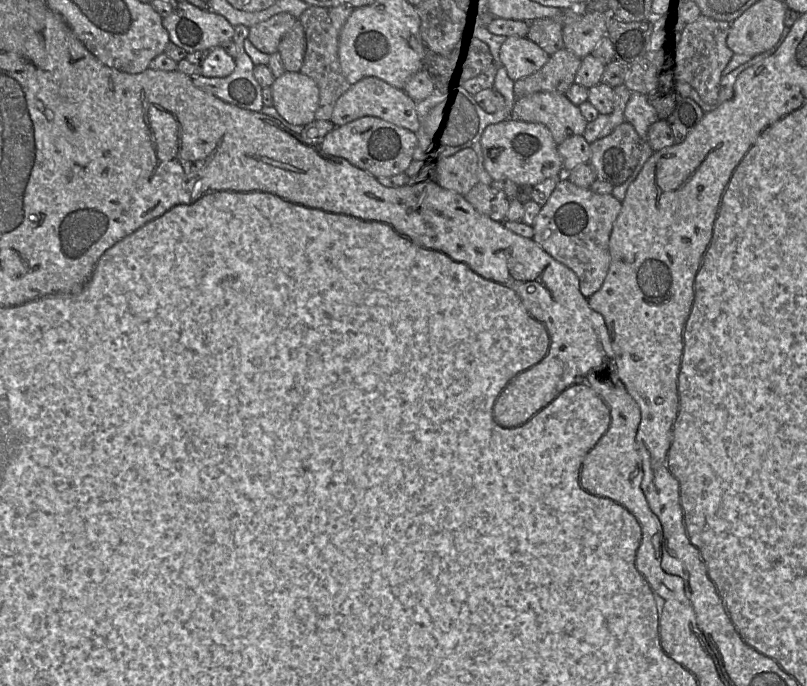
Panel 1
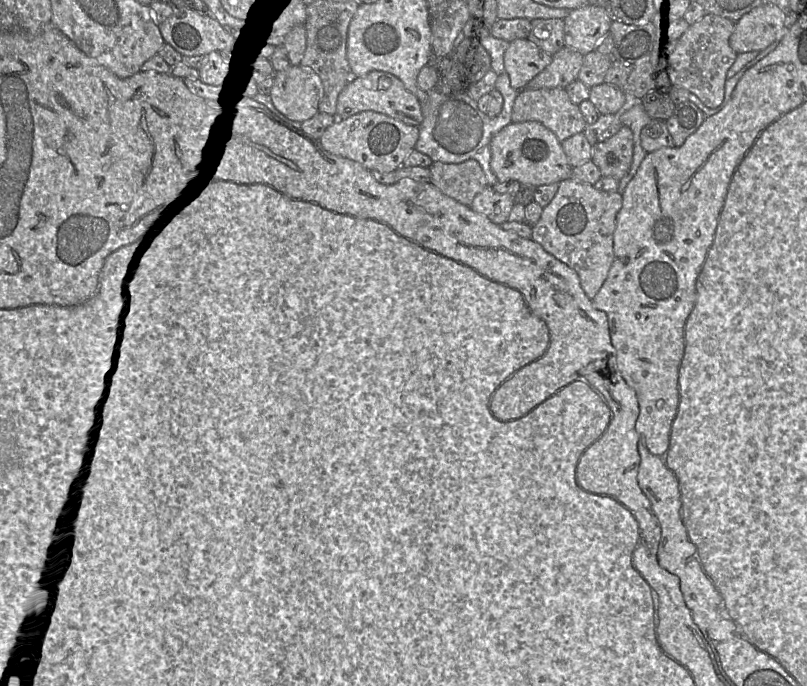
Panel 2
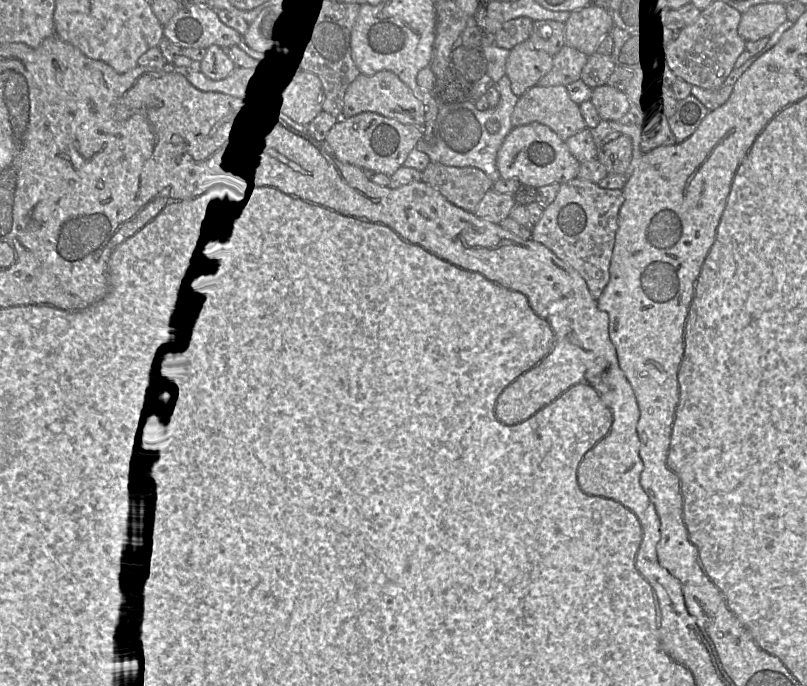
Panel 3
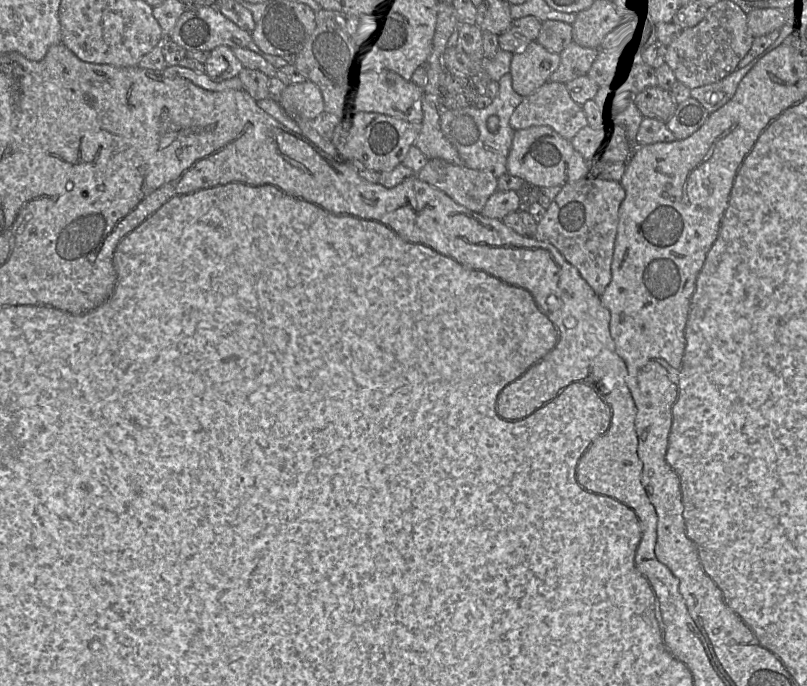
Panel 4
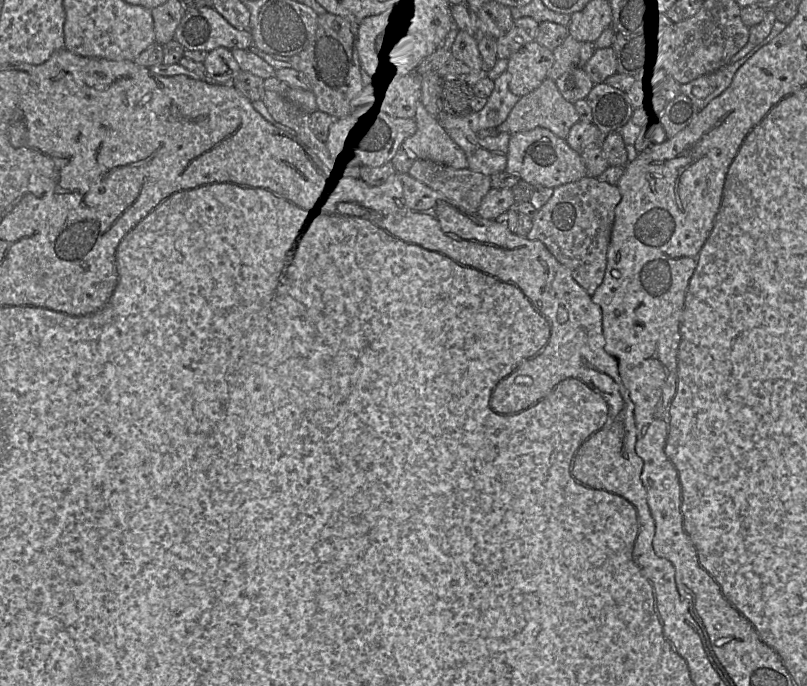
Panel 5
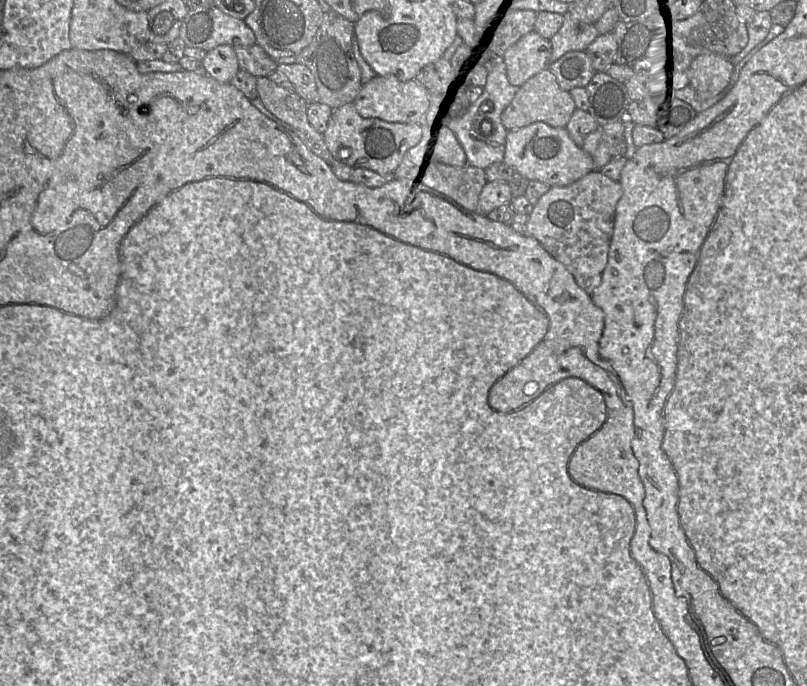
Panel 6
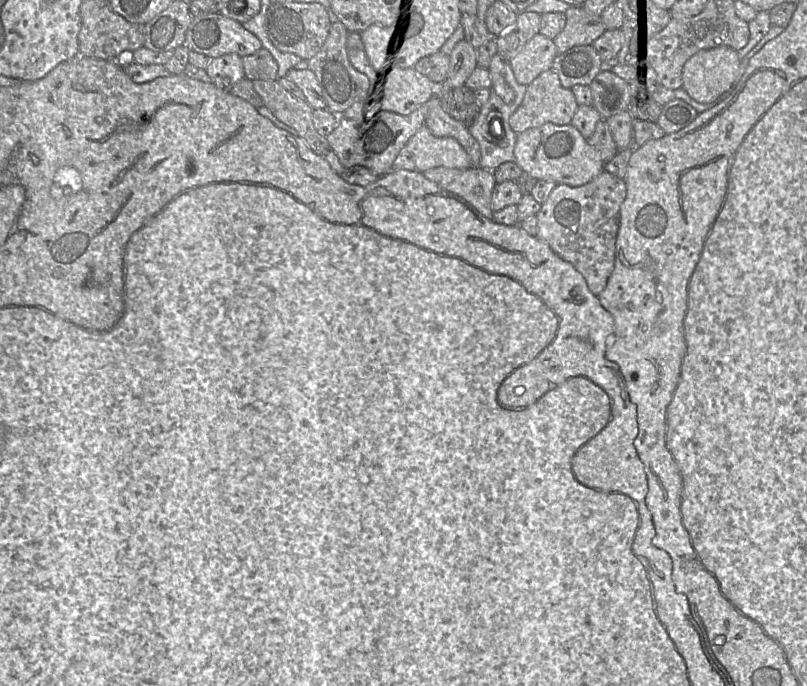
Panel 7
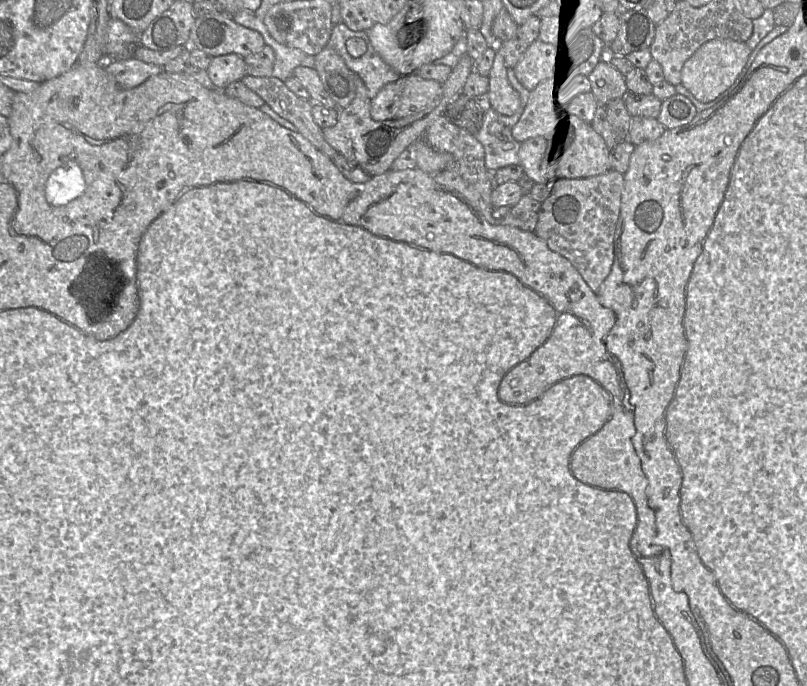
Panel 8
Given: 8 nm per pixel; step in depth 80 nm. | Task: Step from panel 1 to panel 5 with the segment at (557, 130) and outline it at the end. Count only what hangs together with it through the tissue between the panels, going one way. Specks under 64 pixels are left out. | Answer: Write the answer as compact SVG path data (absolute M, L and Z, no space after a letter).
M546 79L532 93L523 96L513 107L507 119L498 126L498 131L515 134L541 127L550 130L556 136L566 139L573 125L580 121L575 105L568 102L560 93L554 80Z

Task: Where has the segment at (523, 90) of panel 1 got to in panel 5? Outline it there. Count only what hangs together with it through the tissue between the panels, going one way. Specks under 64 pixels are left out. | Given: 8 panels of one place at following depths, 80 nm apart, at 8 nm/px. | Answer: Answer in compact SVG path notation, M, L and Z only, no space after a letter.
M569 35L553 50L554 64L548 73L548 78L555 81L571 68L583 68L594 51L595 44L577 41Z

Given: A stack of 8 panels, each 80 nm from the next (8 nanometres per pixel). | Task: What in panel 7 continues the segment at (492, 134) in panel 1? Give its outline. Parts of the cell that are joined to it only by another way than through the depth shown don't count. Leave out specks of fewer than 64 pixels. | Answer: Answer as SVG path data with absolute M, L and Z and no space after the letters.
M545 124L517 137L515 162L523 173L537 181L578 187L592 181L605 170L600 152L573 125Z

